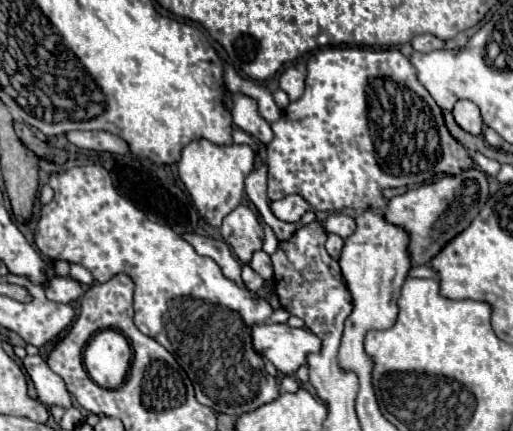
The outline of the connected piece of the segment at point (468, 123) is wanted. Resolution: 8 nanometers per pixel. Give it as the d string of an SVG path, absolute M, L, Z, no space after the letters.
M459 101L453 109L453 117L457 121L457 125L461 129L465 129L467 133L471 135L481 135L483 131L483 121L481 121L481 113L479 113L479 107L473 103L473 101Z

